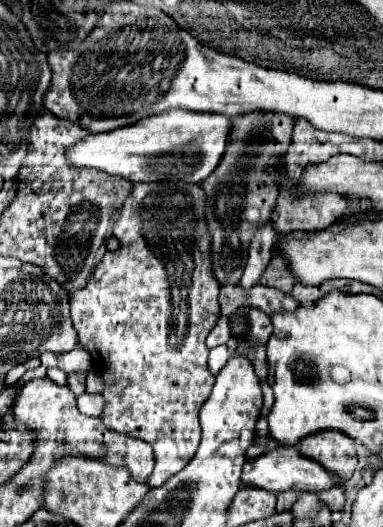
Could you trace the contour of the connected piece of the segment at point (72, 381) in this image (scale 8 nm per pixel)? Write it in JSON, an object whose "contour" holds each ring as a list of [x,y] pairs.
{"contour":[[[70,374],[68,376],[68,386],[76,396],[80,396],[84,392],[84,380],[86,380],[84,374]]]}

